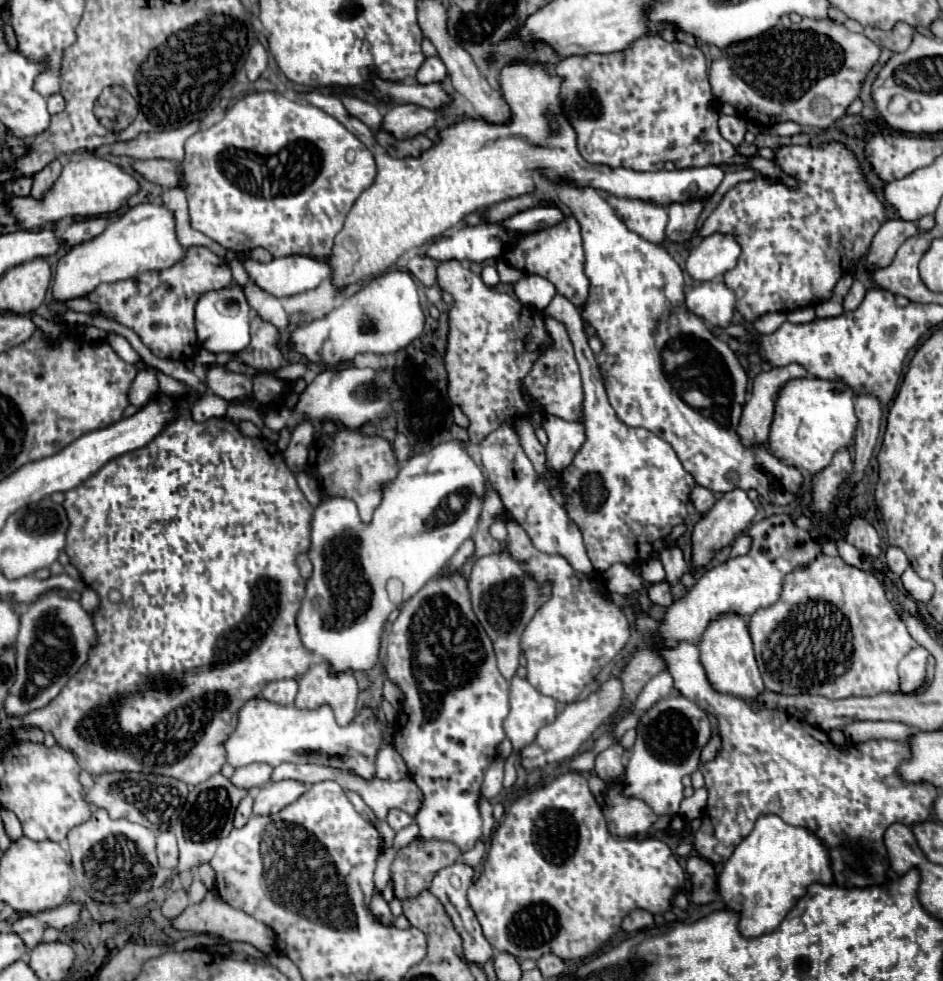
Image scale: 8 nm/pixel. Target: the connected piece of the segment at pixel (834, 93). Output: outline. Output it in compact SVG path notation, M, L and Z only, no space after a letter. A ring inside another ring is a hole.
M808 19L786 29L782 23L766 31L756 39L746 39L744 43L732 43L720 51L720 57L712 61L710 85L718 101L730 103L738 115L754 121L758 127L766 129L782 121L794 121L798 125L810 125L826 129L836 123L848 109L848 105L858 97L860 83L866 73L878 61L880 47L872 43L862 33L852 33L844 25L836 25L830 19Z

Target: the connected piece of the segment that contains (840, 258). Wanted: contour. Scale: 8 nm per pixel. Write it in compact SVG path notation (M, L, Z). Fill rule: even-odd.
M828 143L822 147L790 145L776 151L774 163L790 177L796 179L796 189L786 187L780 179L762 173L756 179L734 185L718 205L718 209L704 221L700 237L722 233L732 235L742 247L742 259L754 259L746 267L734 267L728 287L736 293L736 309L746 321L770 311L794 311L800 307L818 305L830 299L838 279L850 271L852 265L864 261L872 237L886 221L886 209L872 185L862 175L862 163L854 151L844 143Z

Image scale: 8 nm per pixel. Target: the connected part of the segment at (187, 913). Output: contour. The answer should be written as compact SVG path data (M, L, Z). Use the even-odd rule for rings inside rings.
M210 889L204 899L200 903L188 905L184 909L182 915L178 915L176 919L172 919L172 927L178 931L192 931L192 933L212 933L212 935L220 935L226 941L242 941L242 943L250 943L254 945L258 951L262 953L270 953L276 947L276 935L270 927L266 927L262 921L252 919L250 915L246 915L244 911L238 911L234 907L230 907L228 903L224 903L224 899L220 899L216 889Z

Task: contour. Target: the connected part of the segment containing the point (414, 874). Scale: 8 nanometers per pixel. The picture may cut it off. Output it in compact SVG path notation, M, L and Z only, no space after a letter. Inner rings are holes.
M414 839L410 845L402 847L396 851L396 859L392 865L392 881L394 881L394 895L398 899L408 899L416 897L420 891L428 889L436 871L456 863L460 857L460 851L454 843L444 843L444 841L428 841L428 839Z

